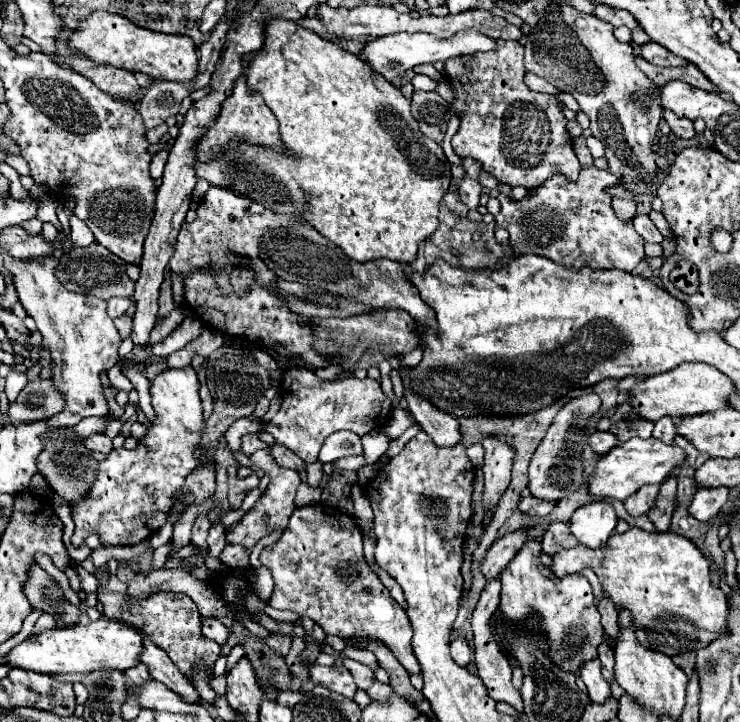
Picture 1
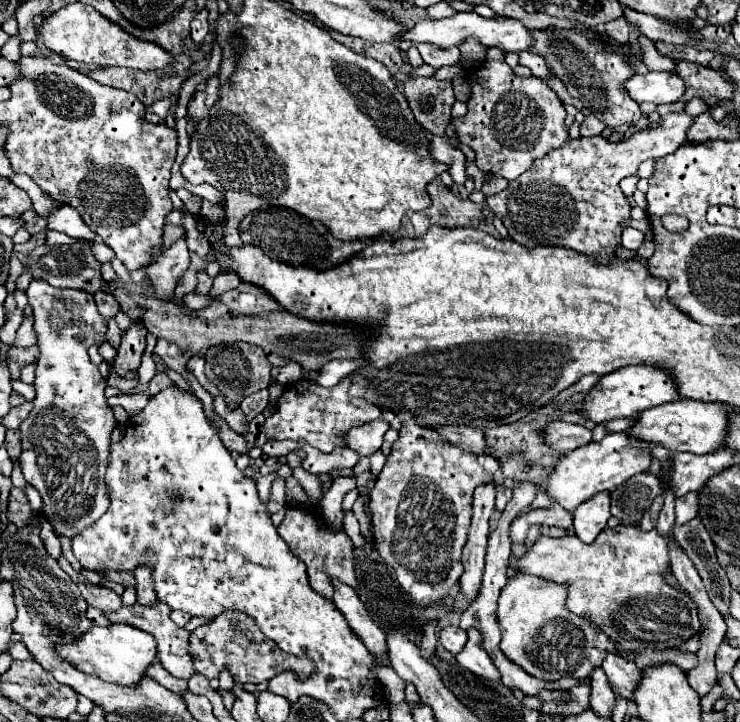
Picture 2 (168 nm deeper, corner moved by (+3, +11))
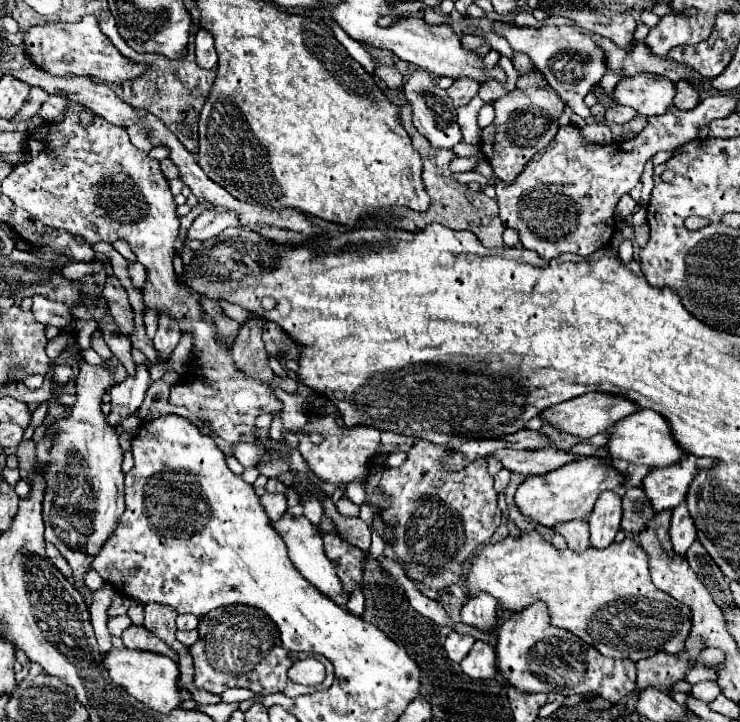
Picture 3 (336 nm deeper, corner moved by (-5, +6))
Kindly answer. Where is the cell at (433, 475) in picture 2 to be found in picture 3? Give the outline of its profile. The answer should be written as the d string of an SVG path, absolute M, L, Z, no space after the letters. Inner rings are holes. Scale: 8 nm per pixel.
M415 440L411 450L407 452L407 460L399 468L383 470L379 486L389 494L389 506L383 510L385 522L391 524L393 534L393 548L397 558L403 560L405 574L413 580L423 584L425 588L441 590L451 584L459 584L465 572L465 566L475 554L475 550L489 542L497 526L501 524L501 510L497 506L497 492L493 488L493 476L487 472L487 460L477 458L461 470L447 470L443 460L451 456L453 450L449 446L437 446L433 442Z

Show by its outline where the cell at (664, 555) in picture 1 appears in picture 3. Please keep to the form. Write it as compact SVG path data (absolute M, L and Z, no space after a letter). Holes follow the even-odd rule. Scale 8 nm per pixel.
M531 530L517 540L505 538L503 542L487 544L475 554L473 566L467 576L467 596L473 596L477 592L493 594L499 606L503 606L505 610L521 610L529 602L543 600L549 606L553 626L577 634L609 658L627 658L631 662L653 656L657 652L681 652L693 626L689 606L673 600L673 596L665 594L651 582L649 554L631 538L613 542L603 550L589 548L585 552L573 552L569 548L557 550L541 534Z

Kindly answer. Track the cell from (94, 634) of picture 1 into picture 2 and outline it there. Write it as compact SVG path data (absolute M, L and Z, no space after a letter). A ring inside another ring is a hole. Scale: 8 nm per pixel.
M95 625L79 641L71 645L57 645L57 653L83 673L93 673L107 683L137 687L139 681L147 675L147 667L157 661L157 641L153 641L149 633L143 633L141 629L129 625Z

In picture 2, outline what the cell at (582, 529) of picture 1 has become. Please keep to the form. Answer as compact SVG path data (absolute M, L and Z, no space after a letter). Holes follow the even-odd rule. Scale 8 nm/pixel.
M597 493L573 511L573 529L583 543L593 543L595 537L607 527L609 493Z

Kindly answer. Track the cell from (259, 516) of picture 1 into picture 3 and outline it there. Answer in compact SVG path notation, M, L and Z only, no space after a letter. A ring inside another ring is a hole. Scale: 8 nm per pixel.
M267 492L265 496L261 496L261 502L265 502L265 510L273 522L277 522L287 510L287 496L283 492L277 492L277 494Z

